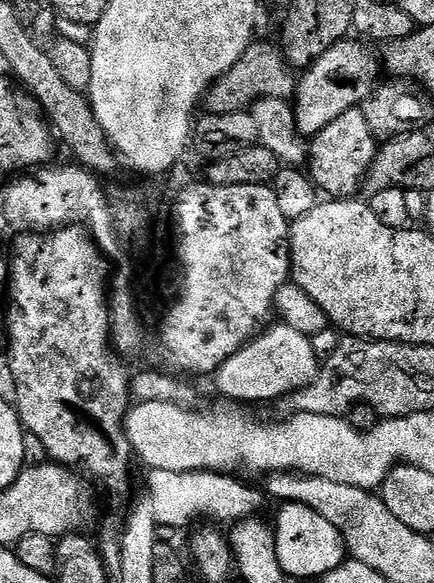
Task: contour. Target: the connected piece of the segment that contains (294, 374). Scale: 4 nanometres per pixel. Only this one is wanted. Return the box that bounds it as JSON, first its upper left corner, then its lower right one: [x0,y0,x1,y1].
[214,322,318,406]

